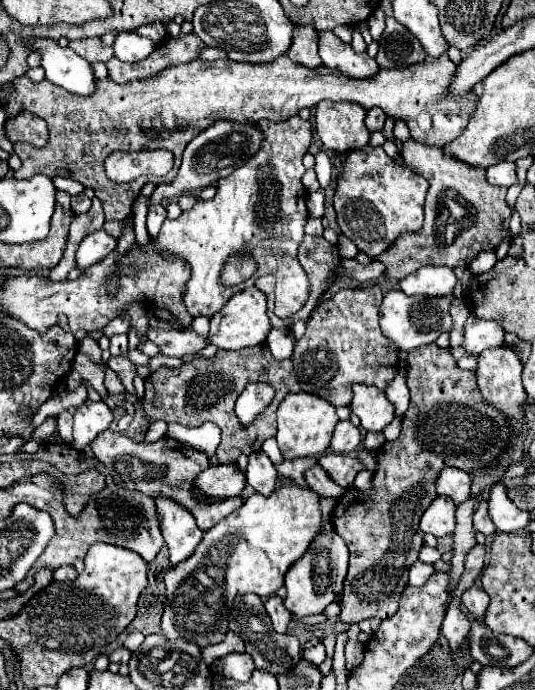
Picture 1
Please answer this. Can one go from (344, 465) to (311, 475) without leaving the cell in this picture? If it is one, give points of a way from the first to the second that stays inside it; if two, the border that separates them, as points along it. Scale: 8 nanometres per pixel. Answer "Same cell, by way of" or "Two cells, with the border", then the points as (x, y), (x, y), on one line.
Two cells, with the border (317, 463), (324, 468), (327, 475), (330, 475), (334, 482), (337, 482), (345, 489)

